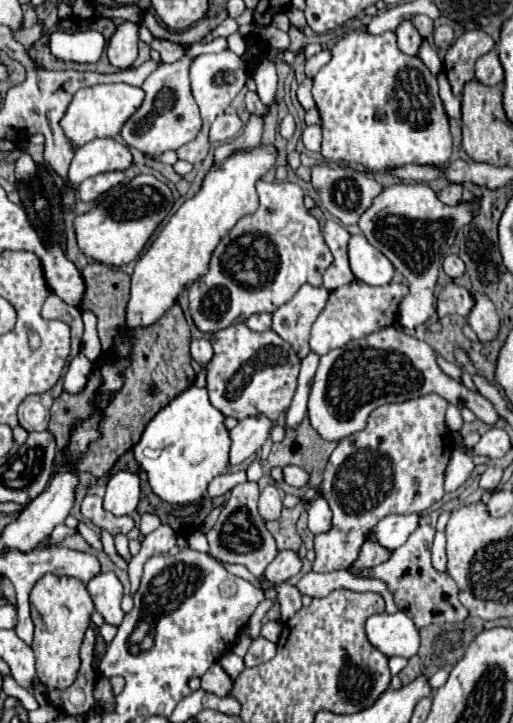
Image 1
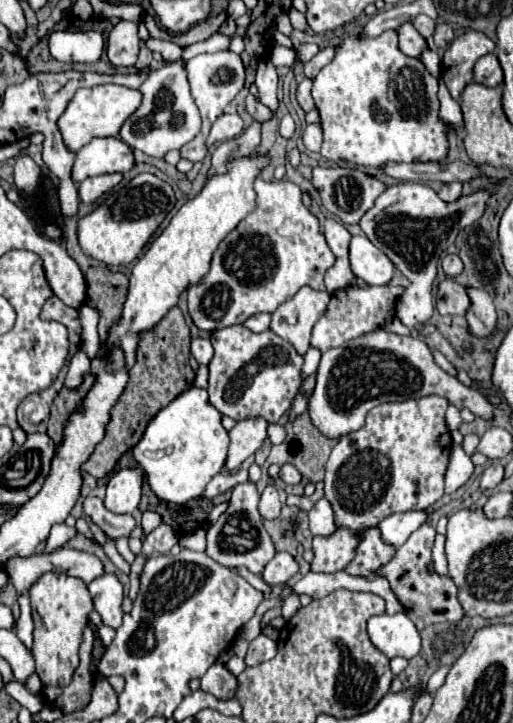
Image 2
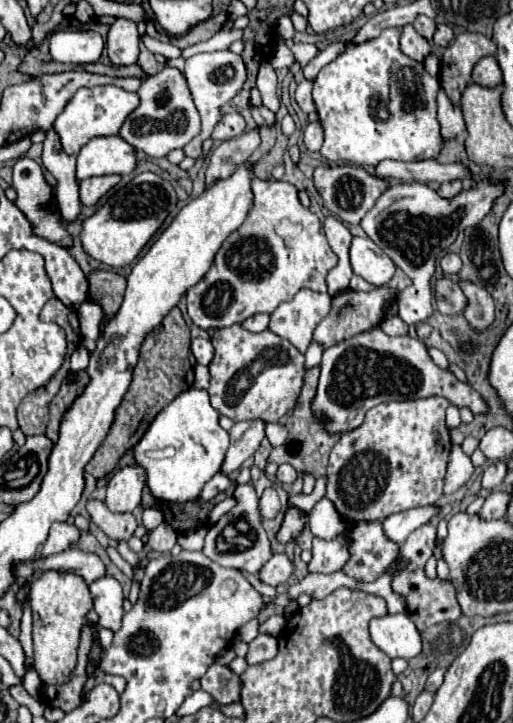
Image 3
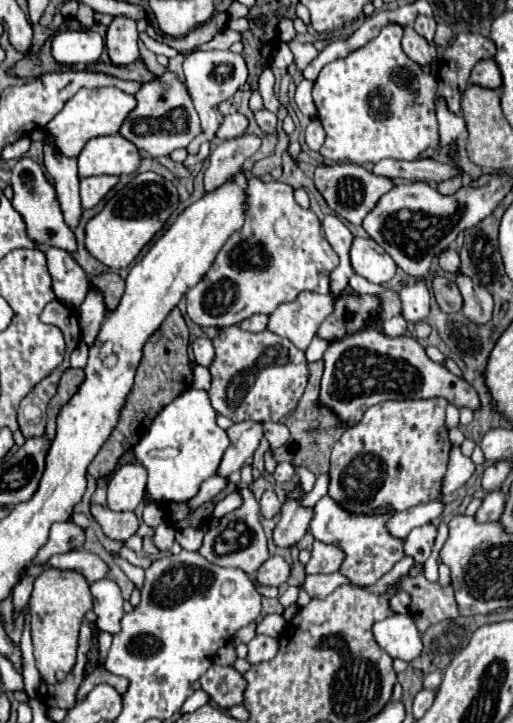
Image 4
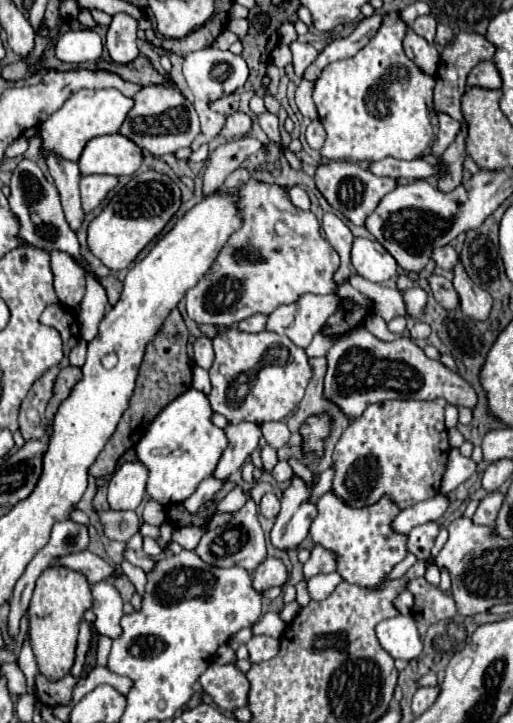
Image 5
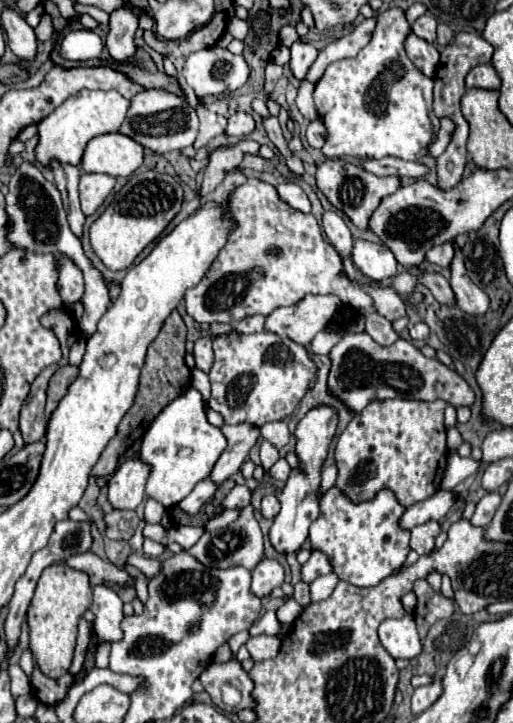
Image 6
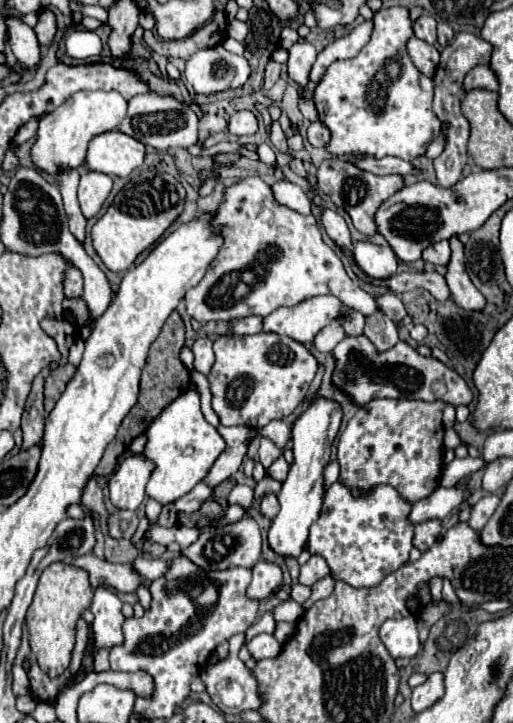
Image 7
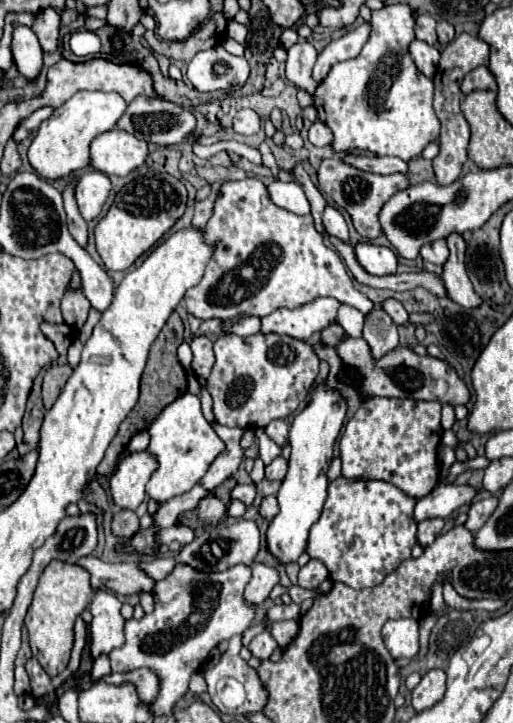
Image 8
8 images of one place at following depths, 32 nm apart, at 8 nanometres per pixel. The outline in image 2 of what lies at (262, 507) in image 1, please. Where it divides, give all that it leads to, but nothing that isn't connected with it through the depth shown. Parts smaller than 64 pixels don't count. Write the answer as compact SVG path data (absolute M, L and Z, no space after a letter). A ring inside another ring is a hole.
M266 486L266 490L260 496L260 506L258 506L262 518L268 518L268 520L278 518L280 516L280 508L282 508L282 504L280 504L276 488L274 486Z

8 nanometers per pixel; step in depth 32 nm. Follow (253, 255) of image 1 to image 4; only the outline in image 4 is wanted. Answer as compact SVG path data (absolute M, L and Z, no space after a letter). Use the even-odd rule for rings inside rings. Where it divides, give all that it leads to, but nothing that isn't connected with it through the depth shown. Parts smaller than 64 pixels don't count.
M250 178L246 190L246 222L226 240L206 276L186 292L188 316L198 326L226 328L240 324L252 314L272 314L280 304L292 302L300 292L306 290L330 294L328 274L336 268L336 262L336 252L332 250L332 246L328 246L328 240L320 230L320 220L314 212L304 210L294 202L292 188L288 184Z

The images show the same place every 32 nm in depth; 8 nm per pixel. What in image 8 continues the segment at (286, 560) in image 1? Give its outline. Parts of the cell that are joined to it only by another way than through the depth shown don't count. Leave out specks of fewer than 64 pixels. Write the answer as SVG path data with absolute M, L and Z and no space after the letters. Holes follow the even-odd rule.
M264 564L252 566L252 578L244 590L244 602L258 608L270 594L270 590L278 584L278 572Z

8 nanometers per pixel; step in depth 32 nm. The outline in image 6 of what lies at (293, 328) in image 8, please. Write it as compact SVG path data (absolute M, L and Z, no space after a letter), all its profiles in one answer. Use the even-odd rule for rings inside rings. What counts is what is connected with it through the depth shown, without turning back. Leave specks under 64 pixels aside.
M332 294L306 296L298 304L276 308L270 316L266 316L264 330L288 336L294 342L308 346L312 338L332 322L340 306L342 306L340 298Z

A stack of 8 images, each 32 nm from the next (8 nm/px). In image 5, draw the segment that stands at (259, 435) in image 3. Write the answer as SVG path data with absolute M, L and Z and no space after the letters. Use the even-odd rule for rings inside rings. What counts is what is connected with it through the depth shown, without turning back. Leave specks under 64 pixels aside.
M240 422L240 424L228 424L224 428L226 436L228 436L228 448L224 450L216 470L214 470L214 478L216 480L226 480L230 474L238 472L240 466L246 462L246 458L250 456L250 452L258 446L258 440L262 436L260 426L252 424L252 422Z

